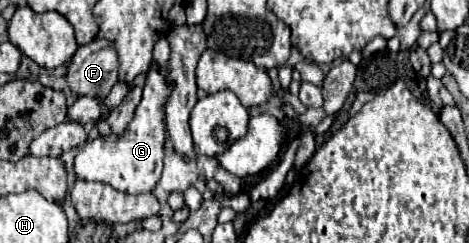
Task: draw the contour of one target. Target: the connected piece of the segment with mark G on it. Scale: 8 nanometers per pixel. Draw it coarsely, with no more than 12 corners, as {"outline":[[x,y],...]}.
{"outline":[[153,65],[123,135],[97,137],[75,173],[151,193],[163,171],[173,83]]}

